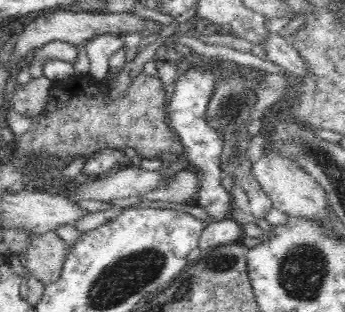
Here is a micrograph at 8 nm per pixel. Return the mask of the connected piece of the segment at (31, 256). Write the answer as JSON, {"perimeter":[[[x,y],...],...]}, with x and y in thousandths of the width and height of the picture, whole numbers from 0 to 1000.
{"perimeter":[[[162,740],[110,753],[84,779],[67,853],[133,917],[168,897],[209,798]]]}

